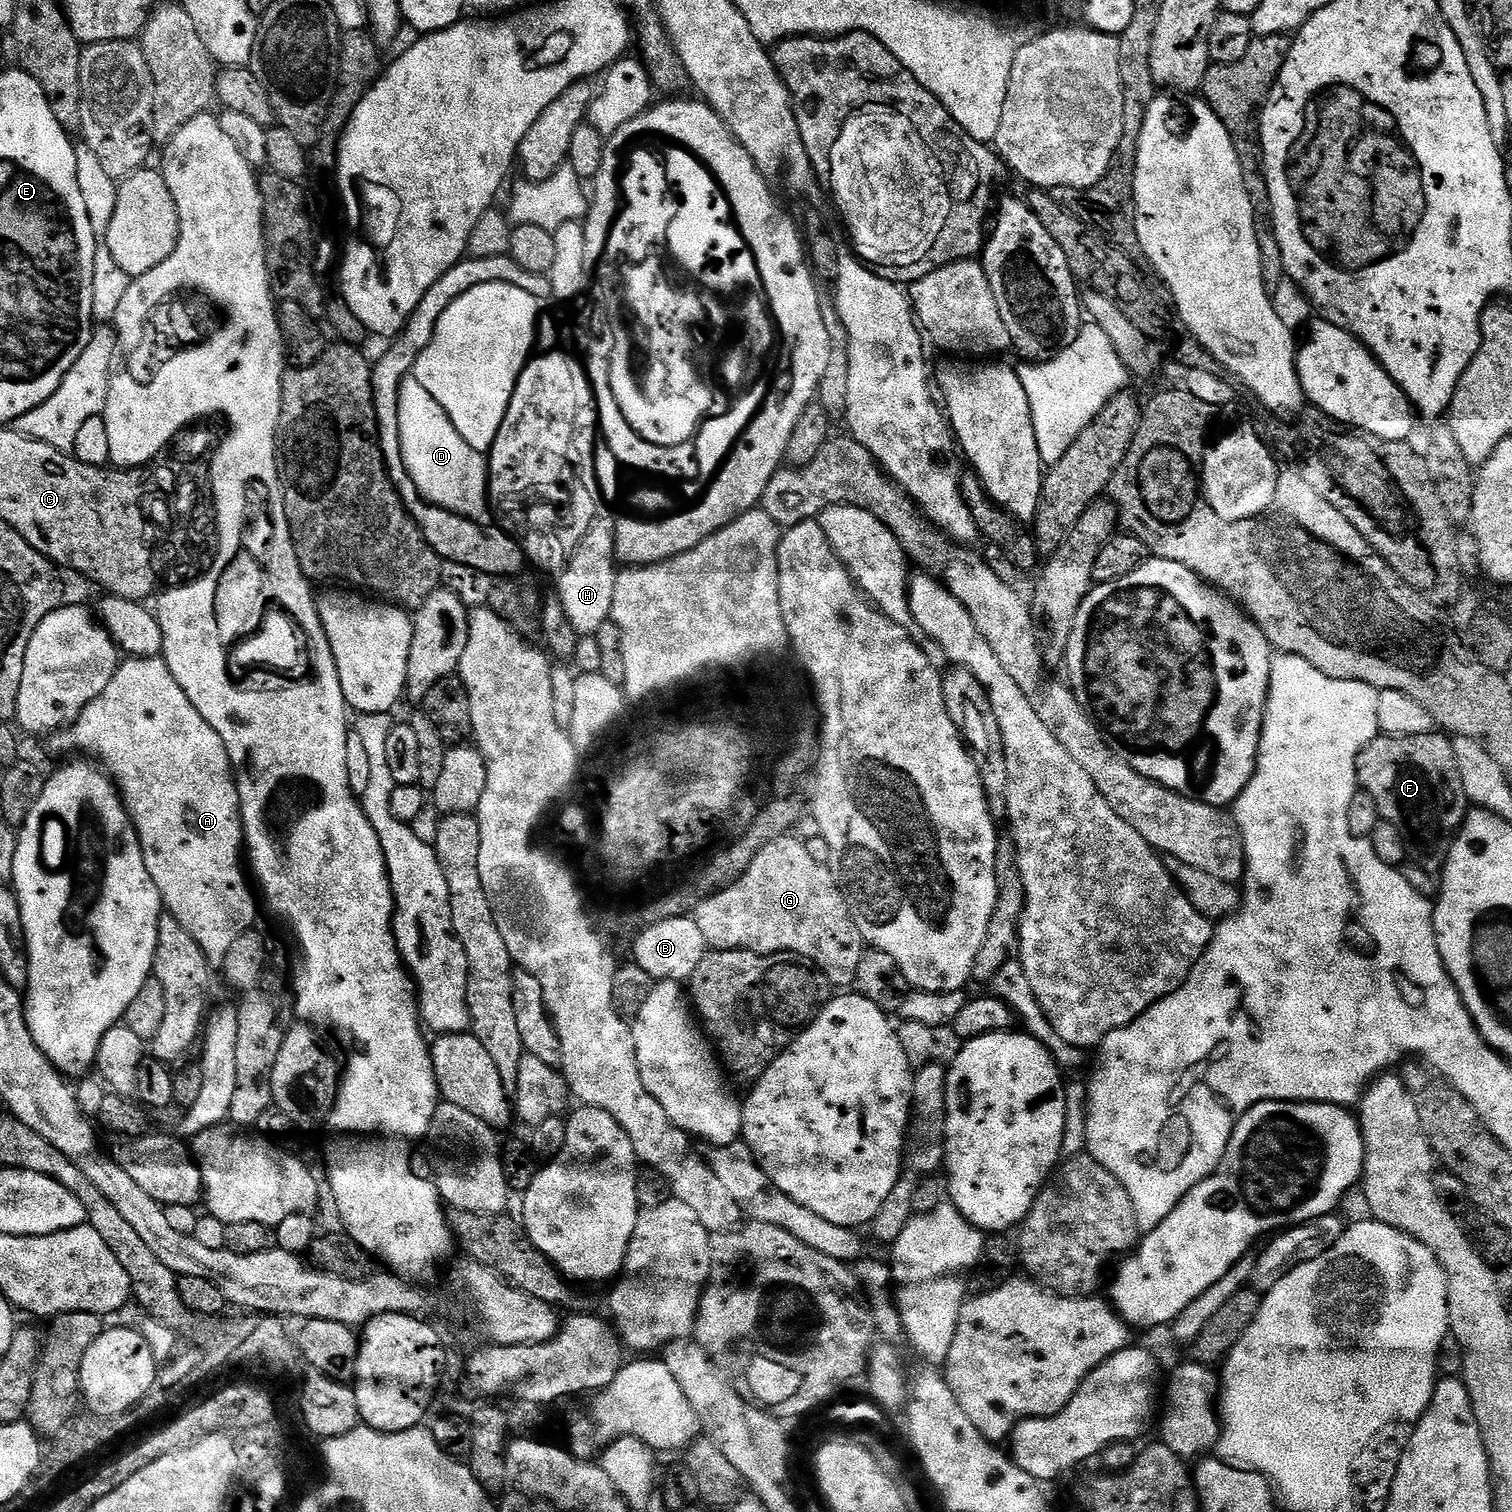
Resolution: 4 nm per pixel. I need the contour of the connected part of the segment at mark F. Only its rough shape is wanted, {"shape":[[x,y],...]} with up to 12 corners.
{"shape":[[1443,731],[1379,735],[1357,785],[1411,859],[1448,862],[1470,811]]}

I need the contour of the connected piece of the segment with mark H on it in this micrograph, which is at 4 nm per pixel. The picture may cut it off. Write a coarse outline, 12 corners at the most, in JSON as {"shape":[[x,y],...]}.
{"shape":[[597,519],[558,576],[572,629],[609,623],[615,526]]}

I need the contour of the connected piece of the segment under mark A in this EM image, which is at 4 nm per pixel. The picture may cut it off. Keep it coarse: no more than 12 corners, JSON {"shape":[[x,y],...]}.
{"shape":[[162,658],[51,740],[98,762],[167,915],[256,920],[232,763]]}

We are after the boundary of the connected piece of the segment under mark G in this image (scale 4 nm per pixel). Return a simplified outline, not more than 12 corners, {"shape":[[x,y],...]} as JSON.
{"shape":[[792,834],[694,918],[709,949],[792,952],[836,990],[866,950],[837,873]]}

